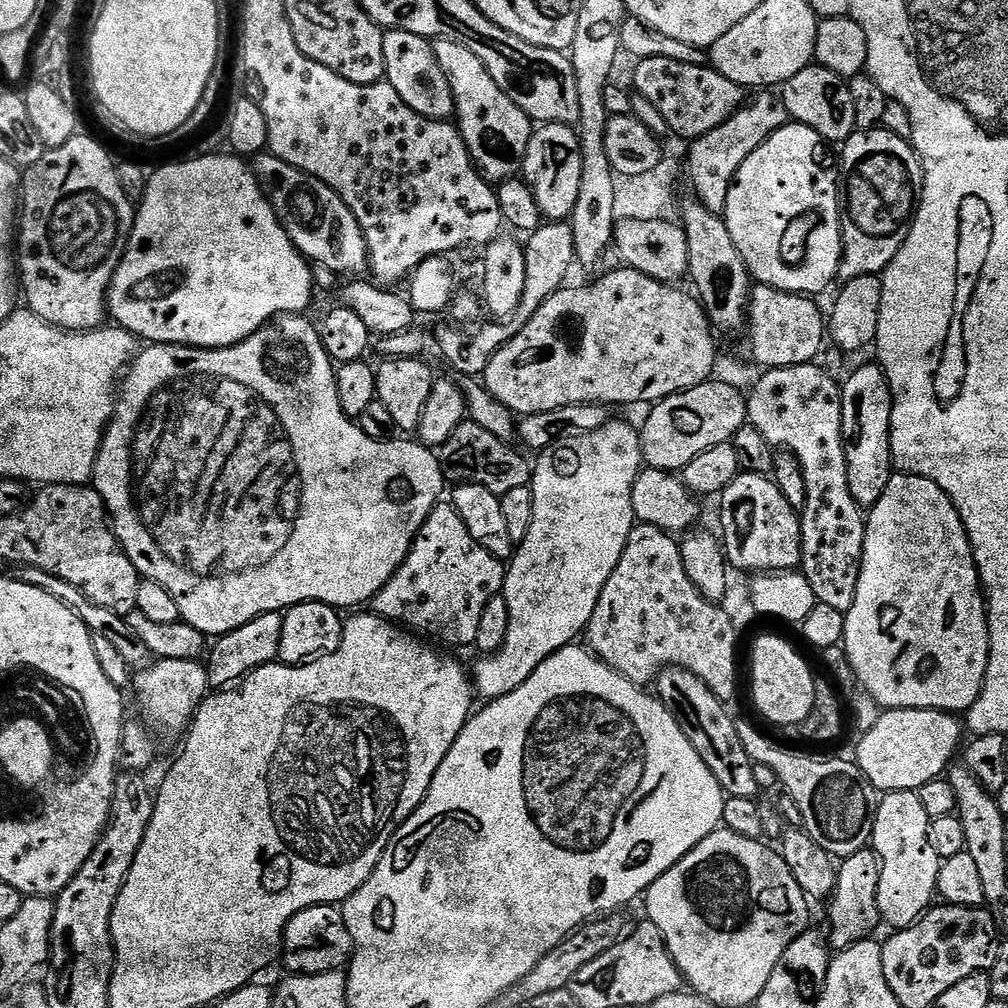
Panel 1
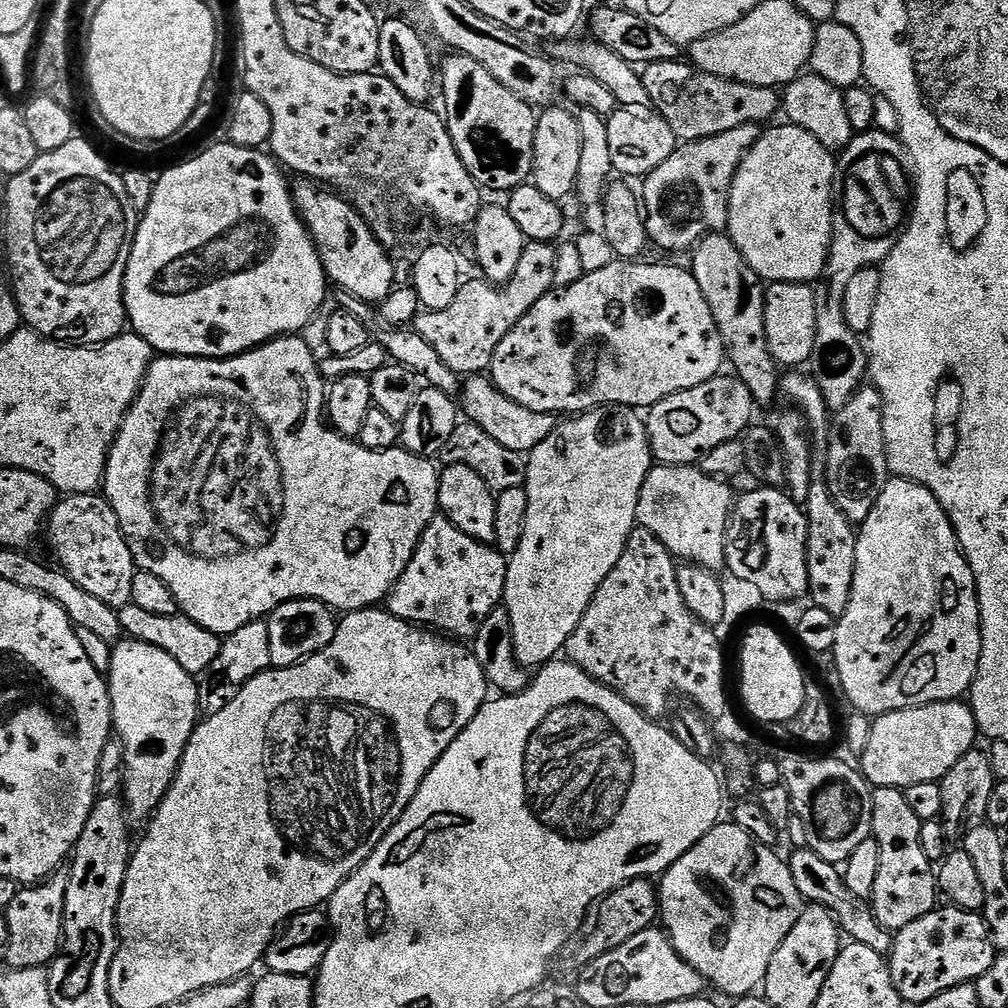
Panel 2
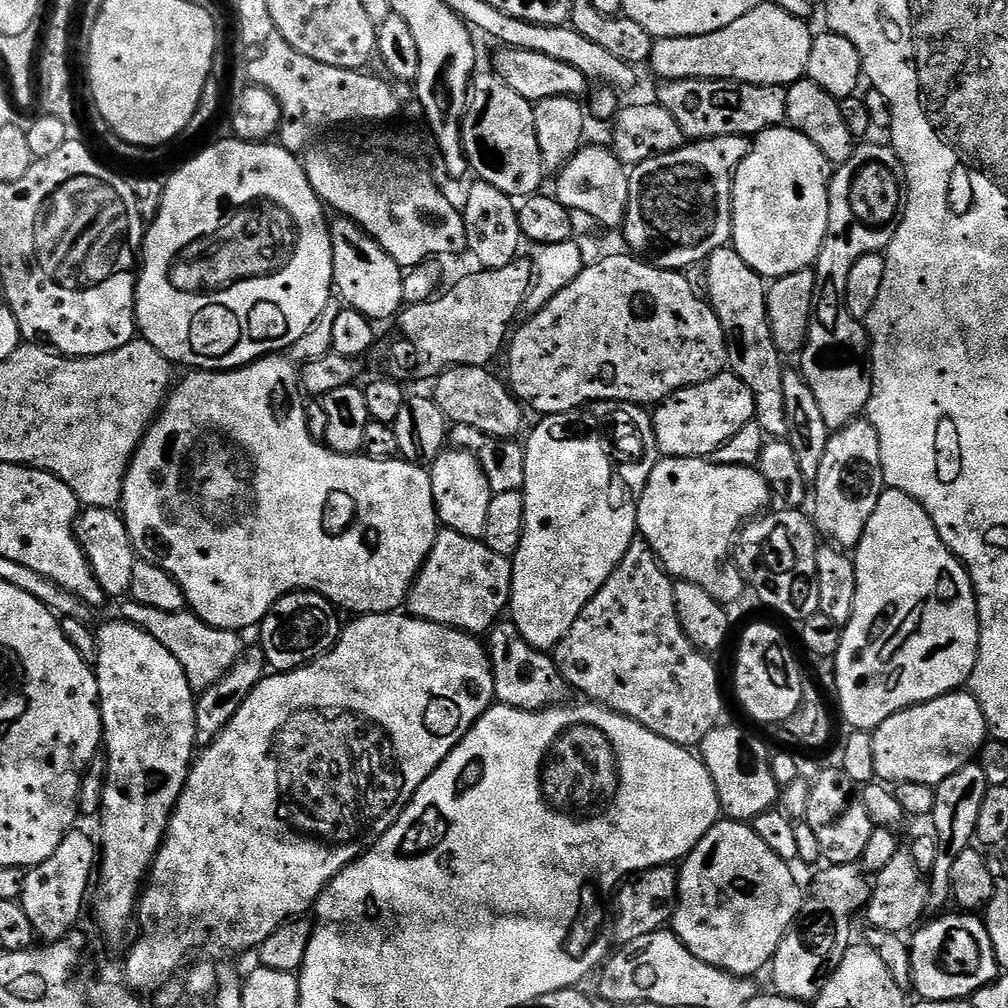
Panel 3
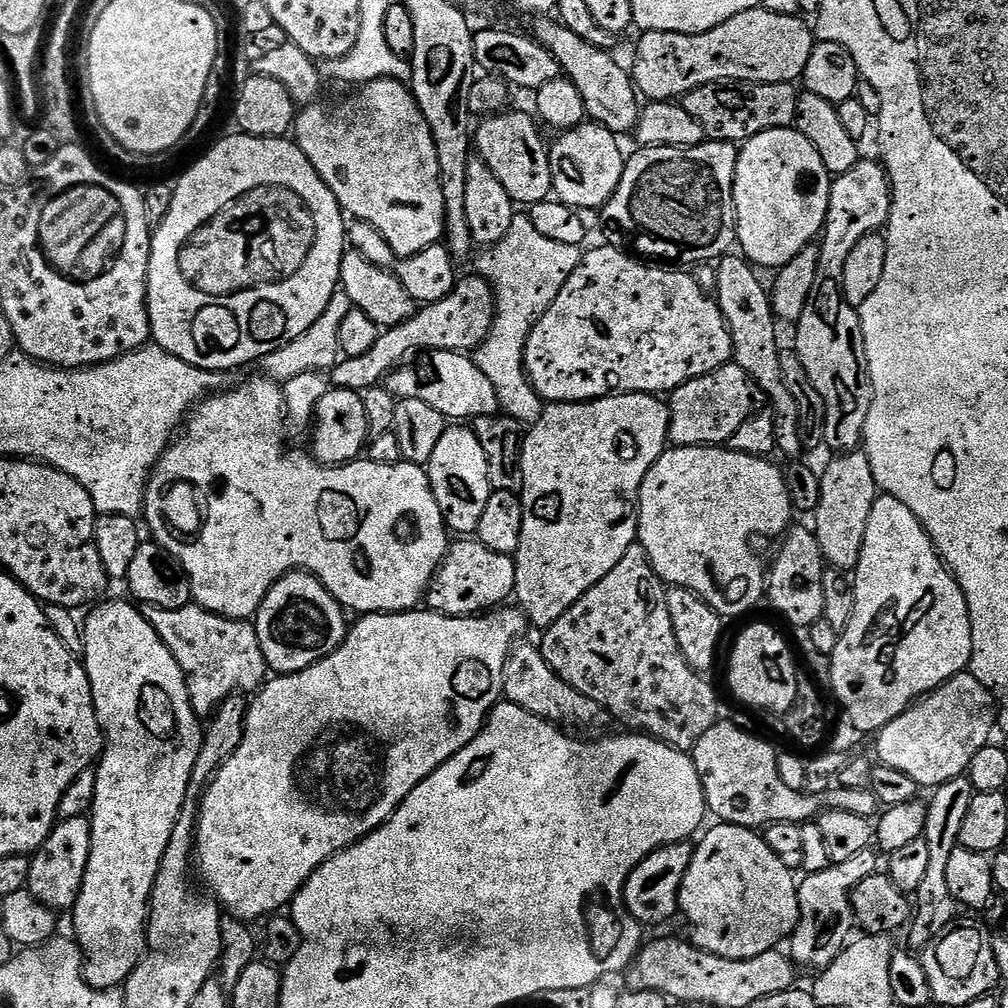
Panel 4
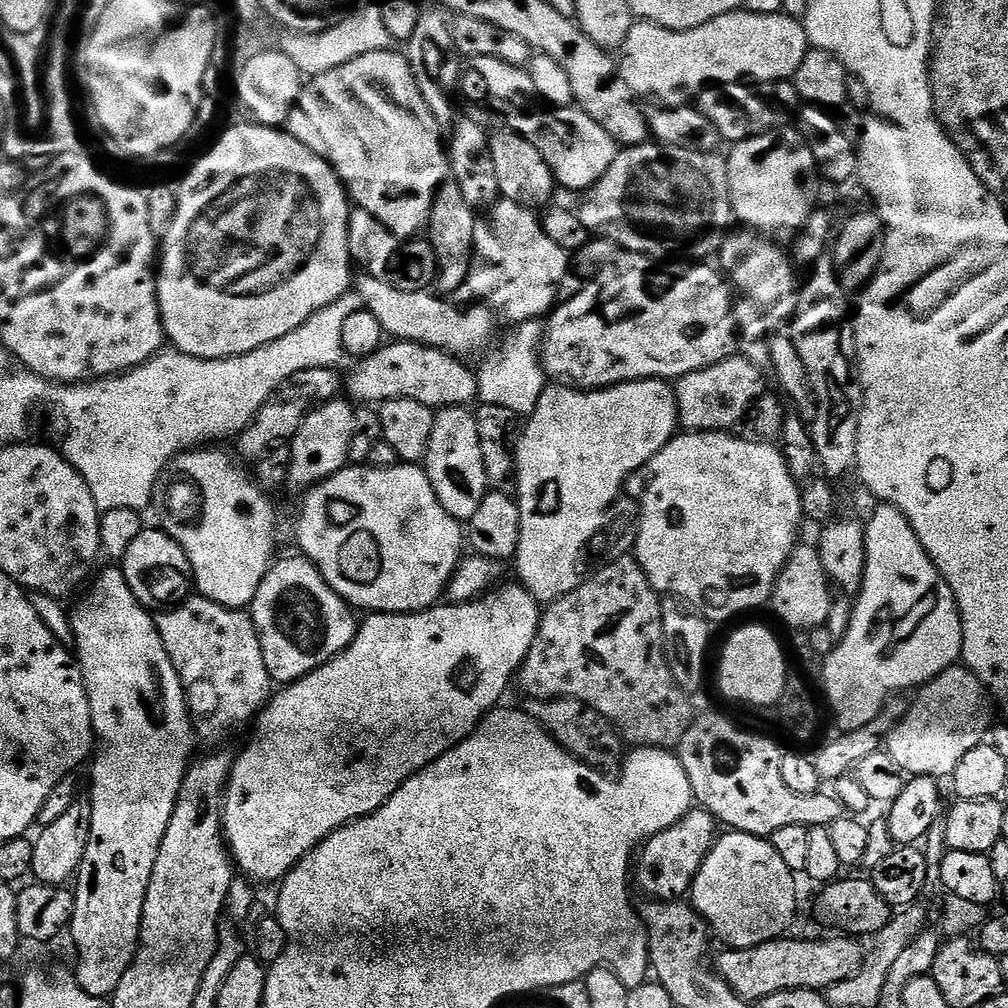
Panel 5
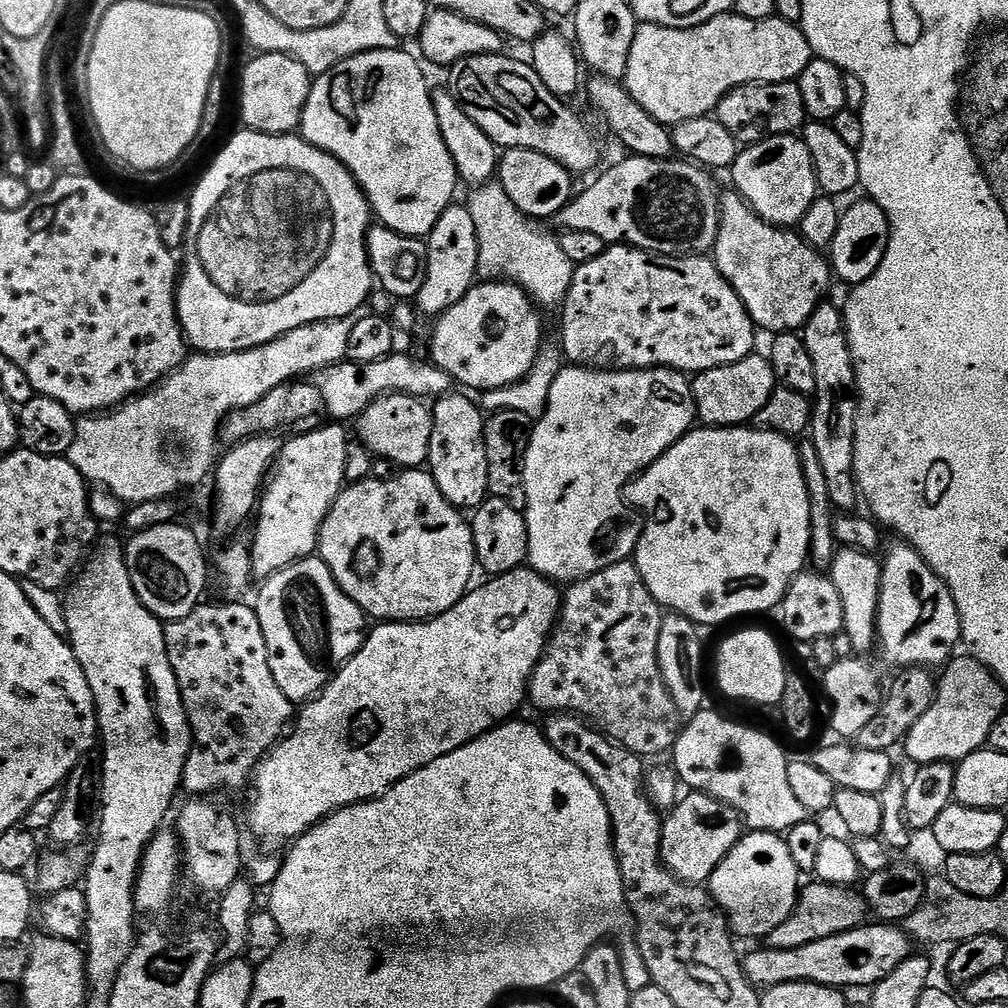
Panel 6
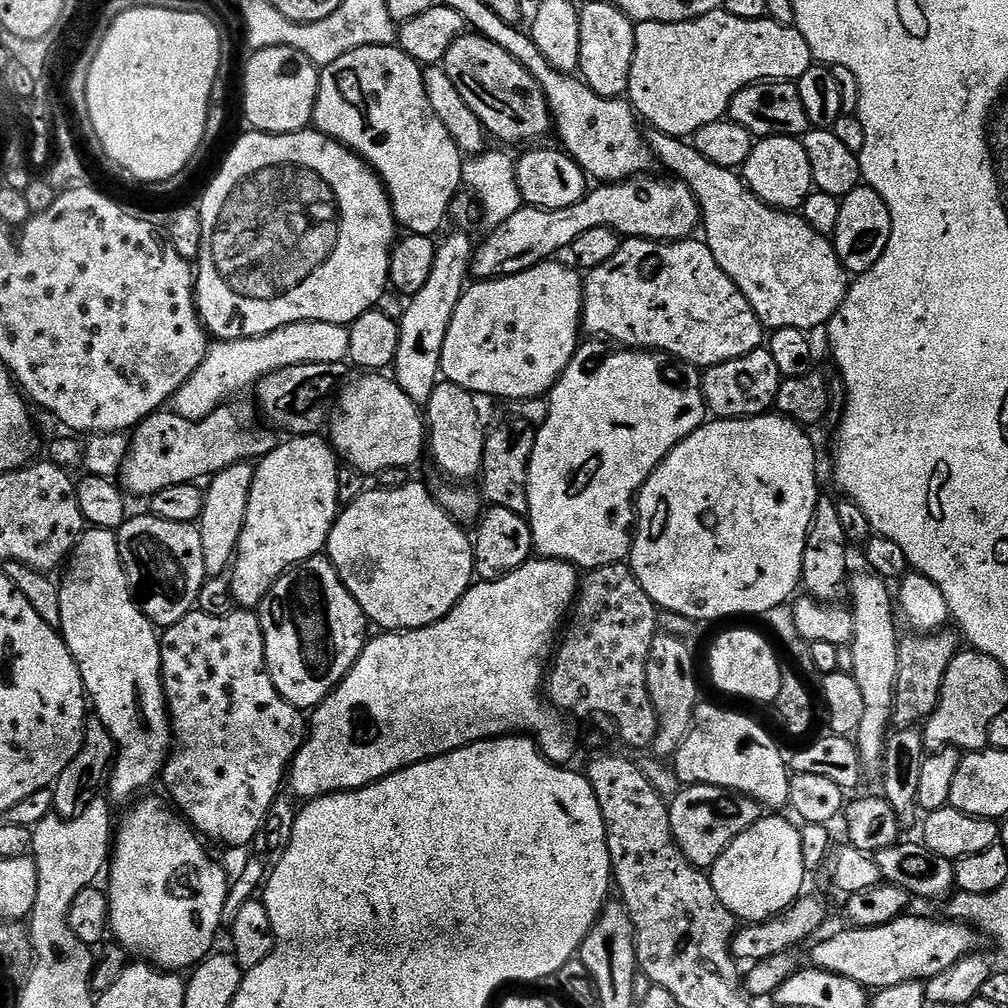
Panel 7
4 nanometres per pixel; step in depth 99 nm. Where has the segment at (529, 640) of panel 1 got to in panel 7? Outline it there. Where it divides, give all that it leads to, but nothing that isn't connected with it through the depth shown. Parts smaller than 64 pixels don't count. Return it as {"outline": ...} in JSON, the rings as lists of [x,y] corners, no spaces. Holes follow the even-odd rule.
{"outline":[[[581,343],[576,349],[574,358],[560,375],[560,380],[553,386],[546,397],[548,413],[546,422],[536,428],[536,441],[532,457],[528,463],[528,510],[526,519],[532,528],[532,546],[541,557],[549,560],[565,560],[580,570],[605,568],[611,564],[618,564],[629,559],[634,535],[634,501],[640,487],[647,482],[650,474],[667,458],[694,430],[698,430],[706,422],[704,407],[704,390],[702,376],[693,365],[666,352],[651,350],[616,350],[620,352],[604,352],[603,343]]]}

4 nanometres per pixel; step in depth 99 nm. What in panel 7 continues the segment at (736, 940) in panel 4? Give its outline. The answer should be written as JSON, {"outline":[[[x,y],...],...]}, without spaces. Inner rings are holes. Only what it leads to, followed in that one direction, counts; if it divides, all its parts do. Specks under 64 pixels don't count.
{"outline":[[[780,814],[764,815],[768,816],[762,817],[757,824],[749,823],[744,832],[738,834],[734,842],[730,842],[721,856],[716,859],[716,865],[710,869],[712,885],[718,898],[722,898],[722,906],[726,906],[726,910],[730,910],[740,922],[770,920],[774,916],[779,916],[792,907],[805,891],[806,873],[802,862],[800,828],[792,825],[788,820],[783,820]]]}

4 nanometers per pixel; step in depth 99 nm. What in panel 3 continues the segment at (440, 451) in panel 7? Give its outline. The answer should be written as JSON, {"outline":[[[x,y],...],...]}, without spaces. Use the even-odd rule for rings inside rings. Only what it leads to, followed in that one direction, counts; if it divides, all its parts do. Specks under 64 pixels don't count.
{"outline":[[[449,447],[441,452],[440,457],[430,465],[430,475],[439,523],[458,534],[466,534],[477,538],[483,537],[486,530],[486,514],[490,510],[490,502],[494,493],[486,474],[482,470],[482,466],[478,462],[478,458],[474,454],[464,452],[461,448]]]}

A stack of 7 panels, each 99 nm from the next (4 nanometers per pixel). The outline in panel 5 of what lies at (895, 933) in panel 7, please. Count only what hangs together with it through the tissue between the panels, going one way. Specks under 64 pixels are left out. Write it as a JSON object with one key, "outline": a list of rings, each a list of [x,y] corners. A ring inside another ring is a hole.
{"outline":[[[836,934],[833,940],[788,940],[781,938],[753,948],[728,948],[714,960],[715,971],[743,1000],[755,1002],[782,990],[826,990],[848,980],[864,965],[866,948],[859,939]]]}

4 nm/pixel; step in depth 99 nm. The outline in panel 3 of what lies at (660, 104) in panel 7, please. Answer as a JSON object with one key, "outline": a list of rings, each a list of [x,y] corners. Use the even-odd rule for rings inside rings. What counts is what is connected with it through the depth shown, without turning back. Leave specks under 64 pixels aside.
{"outline":[[[766,2],[750,10],[750,14],[742,14],[738,22],[714,30],[714,34],[657,39],[652,45],[650,67],[660,80],[702,78],[787,86],[805,79],[814,35],[808,27],[809,21],[794,18],[794,14],[788,14],[774,2]]]}

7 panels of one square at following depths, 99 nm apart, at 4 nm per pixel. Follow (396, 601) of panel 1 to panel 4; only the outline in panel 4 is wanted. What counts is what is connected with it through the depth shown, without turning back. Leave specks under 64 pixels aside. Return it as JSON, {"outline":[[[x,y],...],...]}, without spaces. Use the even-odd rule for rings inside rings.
{"outline":[[[460,538],[449,543],[448,552],[440,569],[436,571],[426,593],[426,604],[433,612],[444,616],[479,616],[495,610],[516,590],[516,562],[506,554],[494,554],[486,550],[475,538]]]}

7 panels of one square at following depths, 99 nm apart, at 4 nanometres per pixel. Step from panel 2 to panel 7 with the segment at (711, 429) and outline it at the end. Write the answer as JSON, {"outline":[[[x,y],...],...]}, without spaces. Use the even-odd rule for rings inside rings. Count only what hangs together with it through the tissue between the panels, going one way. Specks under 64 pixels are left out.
{"outline":[[[767,347],[755,348],[742,358],[715,364],[703,373],[704,407],[713,417],[721,420],[746,420],[750,416],[763,416],[776,403],[781,379],[778,366]]]}

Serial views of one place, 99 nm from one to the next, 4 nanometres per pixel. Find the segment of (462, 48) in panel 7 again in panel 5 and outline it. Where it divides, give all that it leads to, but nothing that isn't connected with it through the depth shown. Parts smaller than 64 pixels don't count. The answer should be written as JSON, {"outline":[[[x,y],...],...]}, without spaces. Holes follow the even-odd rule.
{"outline":[[[473,60],[463,69],[458,100],[467,119],[485,126],[493,124],[493,129],[526,138],[530,146],[542,154],[561,189],[587,193],[600,181],[602,174],[610,170],[620,151],[616,140],[579,108],[554,108],[545,104],[538,90],[534,90],[531,71],[524,68],[512,68],[497,60]]]}

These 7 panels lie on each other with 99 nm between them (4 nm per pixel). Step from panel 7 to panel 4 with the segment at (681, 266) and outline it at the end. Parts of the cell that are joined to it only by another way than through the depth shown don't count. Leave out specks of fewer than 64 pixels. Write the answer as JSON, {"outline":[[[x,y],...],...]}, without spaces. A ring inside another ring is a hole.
{"outline":[[[615,247],[592,248],[585,251],[580,258],[580,264],[570,274],[566,286],[554,298],[554,302],[542,314],[542,318],[532,327],[532,332],[526,342],[524,351],[524,369],[528,375],[528,381],[532,388],[548,404],[583,404],[590,400],[599,400],[601,396],[610,396],[622,392],[650,392],[653,394],[671,394],[677,388],[681,388],[686,382],[690,382],[699,376],[710,374],[718,370],[723,364],[732,360],[732,339],[728,333],[728,323],[724,315],[720,313],[720,306],[711,295],[708,296],[700,289],[700,284],[692,276],[687,276],[687,271],[673,270],[668,266],[657,266],[652,262],[645,262],[639,258],[633,258],[629,253]]]}

